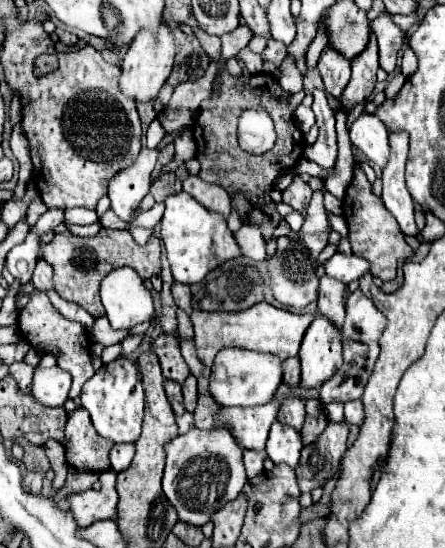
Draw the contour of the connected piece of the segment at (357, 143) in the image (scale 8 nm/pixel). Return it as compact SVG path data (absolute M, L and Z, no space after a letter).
M362 111L358 119L350 125L350 139L356 149L360 149L372 163L384 167L390 155L388 129L378 121L374 113Z

